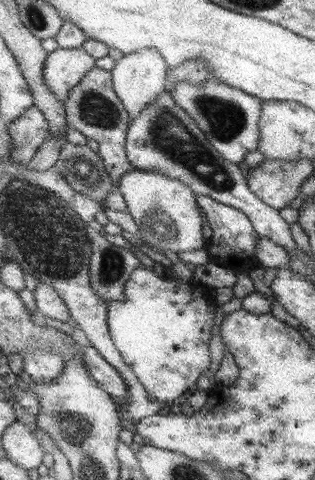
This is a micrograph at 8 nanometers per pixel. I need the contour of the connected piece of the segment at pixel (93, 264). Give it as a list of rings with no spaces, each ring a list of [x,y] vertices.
[[[102,231],[94,232],[94,239],[90,240],[93,256],[90,258],[90,284],[94,291],[106,302],[124,298],[124,287],[134,269],[140,268],[141,262],[130,249],[118,247],[110,243]]]

